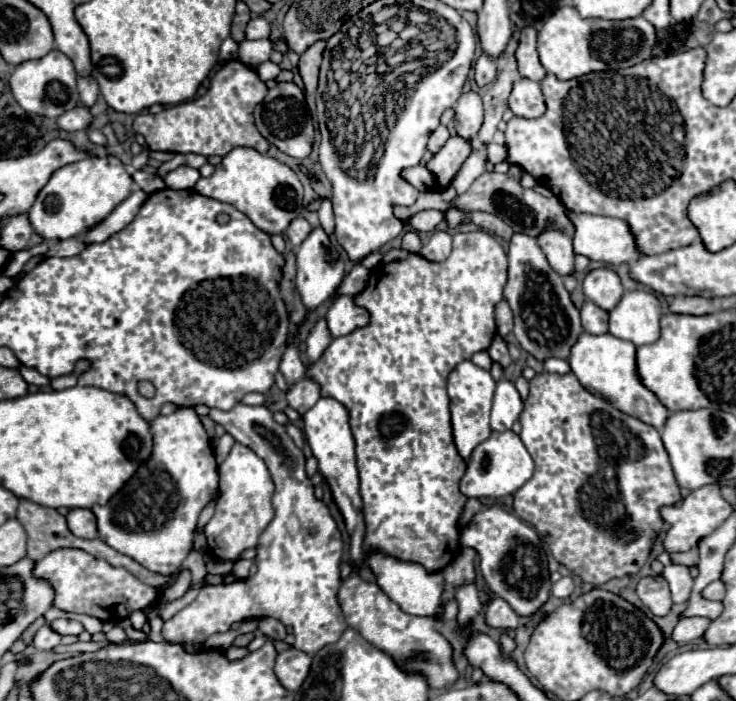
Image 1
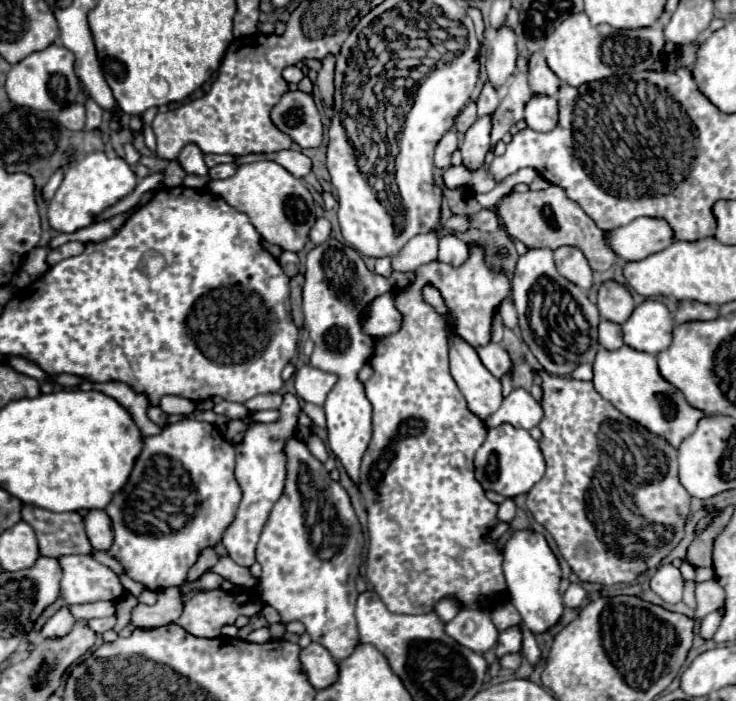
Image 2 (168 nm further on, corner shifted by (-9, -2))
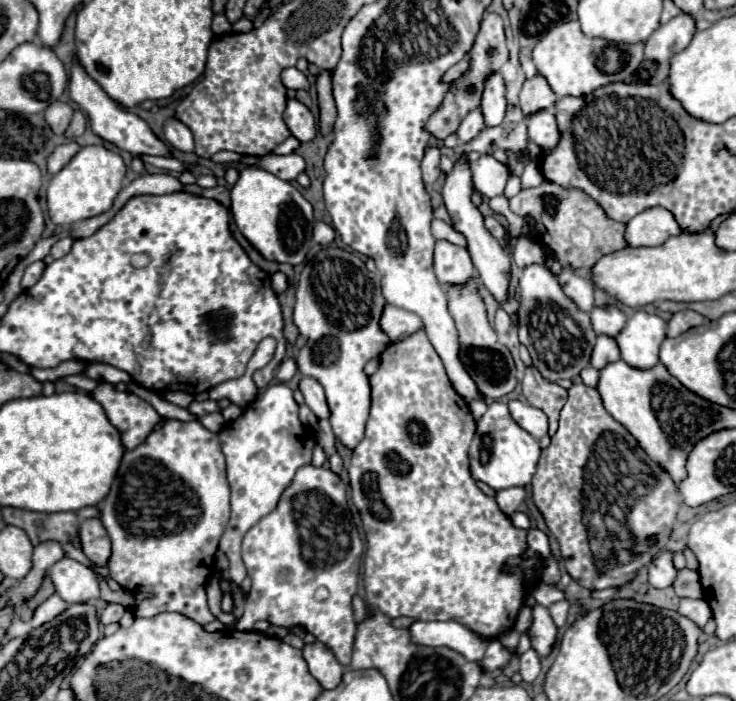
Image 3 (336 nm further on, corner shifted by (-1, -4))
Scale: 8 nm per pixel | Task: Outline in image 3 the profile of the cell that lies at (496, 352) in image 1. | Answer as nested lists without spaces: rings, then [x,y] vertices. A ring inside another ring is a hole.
[[[494,401],[492,405],[488,405],[488,411],[476,421],[476,433],[470,443],[472,475],[474,479],[490,485],[494,491],[528,485],[532,481],[532,475],[536,473],[540,451],[542,449],[538,441],[512,419],[508,405]]]

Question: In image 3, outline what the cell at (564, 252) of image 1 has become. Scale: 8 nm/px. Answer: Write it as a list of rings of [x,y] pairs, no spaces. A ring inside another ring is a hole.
[[[564,267],[564,271],[556,279],[562,285],[562,291],[578,305],[578,309],[586,313],[594,309],[594,287],[592,283],[588,283],[588,279],[576,277],[570,267]]]

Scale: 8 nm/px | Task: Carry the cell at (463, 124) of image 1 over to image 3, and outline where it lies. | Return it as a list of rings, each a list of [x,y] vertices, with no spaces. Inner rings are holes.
[[[462,159],[462,161],[456,161],[452,173],[446,175],[446,183],[442,189],[444,205],[452,217],[452,227],[456,231],[460,231],[468,241],[468,253],[472,255],[472,263],[476,267],[478,277],[482,279],[486,289],[494,295],[494,299],[500,305],[504,305],[508,299],[508,285],[510,285],[510,255],[500,243],[496,243],[496,239],[492,239],[492,235],[488,235],[488,231],[484,227],[482,213],[470,201],[470,195],[472,195],[472,175],[468,171],[468,161]]]

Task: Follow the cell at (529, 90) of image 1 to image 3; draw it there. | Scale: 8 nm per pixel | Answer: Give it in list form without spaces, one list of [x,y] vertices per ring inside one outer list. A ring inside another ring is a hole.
[[[538,111],[528,117],[528,135],[542,151],[552,151],[560,141],[560,131],[556,119],[550,111]]]

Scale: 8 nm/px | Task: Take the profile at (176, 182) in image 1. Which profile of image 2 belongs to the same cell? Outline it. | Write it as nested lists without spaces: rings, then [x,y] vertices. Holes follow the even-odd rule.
[[[186,145],[178,157],[182,169],[186,173],[198,175],[198,177],[206,177],[208,175],[208,167],[204,163],[204,153],[200,151],[198,145]]]

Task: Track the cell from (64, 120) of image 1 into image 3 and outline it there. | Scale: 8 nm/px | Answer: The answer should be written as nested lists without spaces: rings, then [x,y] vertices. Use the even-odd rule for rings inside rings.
[[[56,101],[52,105],[48,105],[48,109],[44,111],[44,119],[46,123],[50,125],[50,129],[56,133],[56,135],[62,135],[72,119],[72,107],[68,103],[62,103],[62,101]]]

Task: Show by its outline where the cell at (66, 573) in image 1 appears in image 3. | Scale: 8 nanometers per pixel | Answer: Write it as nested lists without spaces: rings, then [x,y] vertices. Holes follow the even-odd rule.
[[[64,557],[58,563],[54,563],[48,575],[56,587],[56,593],[68,605],[82,603],[82,601],[94,601],[100,597],[100,587],[98,587],[94,573],[86,565],[70,557]]]

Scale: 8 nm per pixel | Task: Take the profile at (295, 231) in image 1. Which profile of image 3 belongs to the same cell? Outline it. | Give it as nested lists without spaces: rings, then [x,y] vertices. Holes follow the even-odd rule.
[[[316,223],[316,227],[314,227],[314,241],[318,243],[318,245],[330,245],[332,241],[334,241],[334,237],[336,237],[336,231],[328,225],[328,223]]]

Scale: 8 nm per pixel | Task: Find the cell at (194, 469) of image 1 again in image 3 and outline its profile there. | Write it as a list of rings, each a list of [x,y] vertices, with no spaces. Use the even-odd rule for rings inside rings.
[[[166,419],[156,431],[152,431],[152,435],[148,435],[148,439],[136,447],[134,451],[126,451],[118,469],[118,475],[112,483],[110,493],[106,495],[106,499],[102,501],[102,525],[108,531],[111,541],[112,557],[108,563],[108,571],[110,577],[114,581],[118,581],[126,591],[130,593],[148,593],[148,601],[150,601],[150,611],[152,613],[162,613],[162,611],[178,611],[188,615],[190,619],[194,619],[200,625],[208,625],[212,623],[216,617],[210,613],[208,609],[208,601],[206,601],[206,583],[208,579],[214,575],[214,553],[218,549],[218,541],[226,529],[226,523],[230,519],[230,487],[228,487],[228,479],[226,479],[226,465],[224,465],[224,455],[220,451],[220,441],[218,435],[208,431],[200,421],[178,421],[178,419]]]

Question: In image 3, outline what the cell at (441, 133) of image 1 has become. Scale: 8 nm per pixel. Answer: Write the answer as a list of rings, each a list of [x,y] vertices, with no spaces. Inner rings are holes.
[[[436,147],[426,149],[426,155],[422,159],[422,179],[426,185],[432,185],[438,179],[438,175],[440,175],[438,161],[440,161],[440,151]]]

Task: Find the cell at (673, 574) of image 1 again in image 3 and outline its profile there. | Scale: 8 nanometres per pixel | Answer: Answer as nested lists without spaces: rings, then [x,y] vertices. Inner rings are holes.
[[[682,599],[678,613],[692,619],[700,629],[708,623],[708,619],[712,617],[712,609],[708,605],[706,599]]]

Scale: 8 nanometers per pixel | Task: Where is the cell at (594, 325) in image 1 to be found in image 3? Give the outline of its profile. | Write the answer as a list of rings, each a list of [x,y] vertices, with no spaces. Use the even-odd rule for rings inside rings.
[[[600,335],[598,337],[598,343],[592,351],[592,361],[590,365],[596,367],[596,369],[604,369],[608,363],[614,363],[620,359],[620,351],[618,351],[618,345],[612,337],[606,337],[606,335]]]

